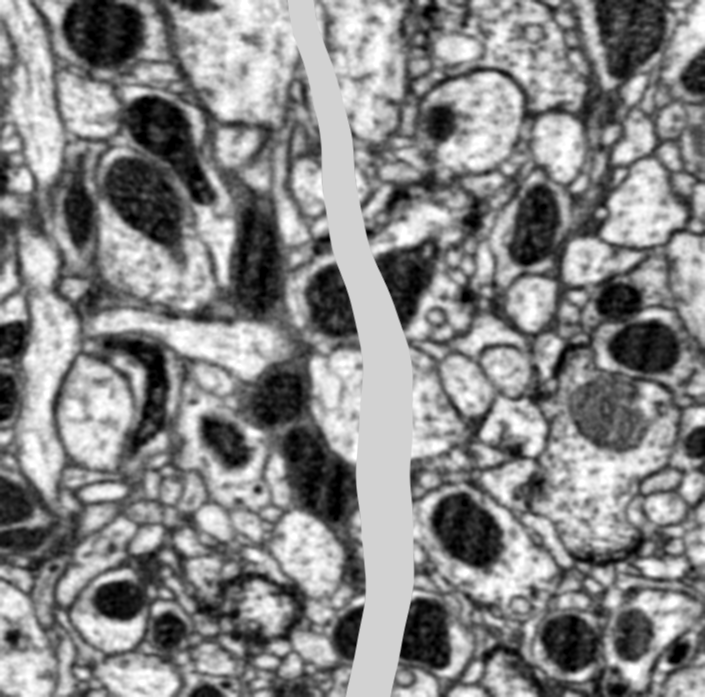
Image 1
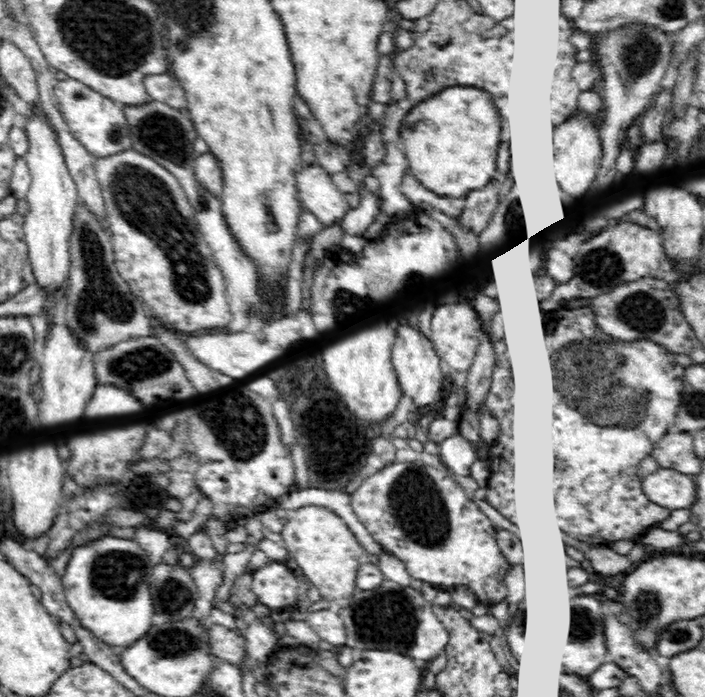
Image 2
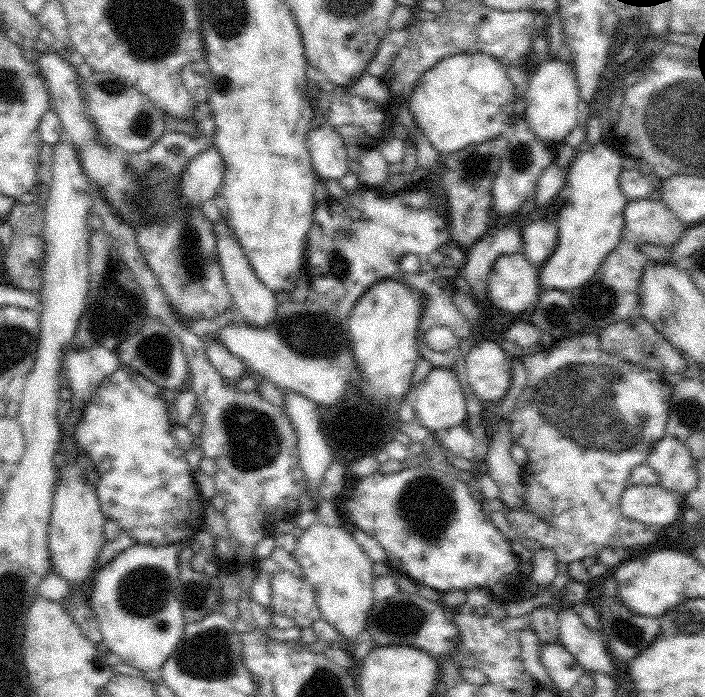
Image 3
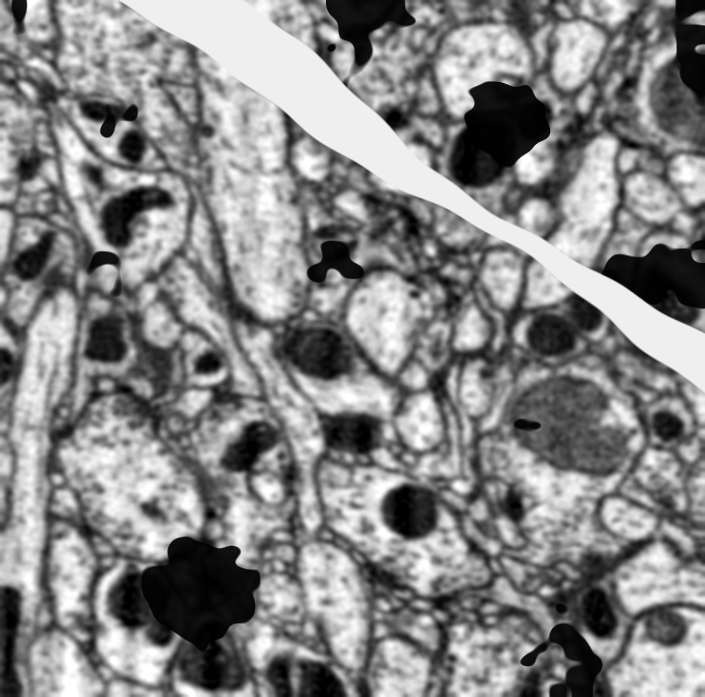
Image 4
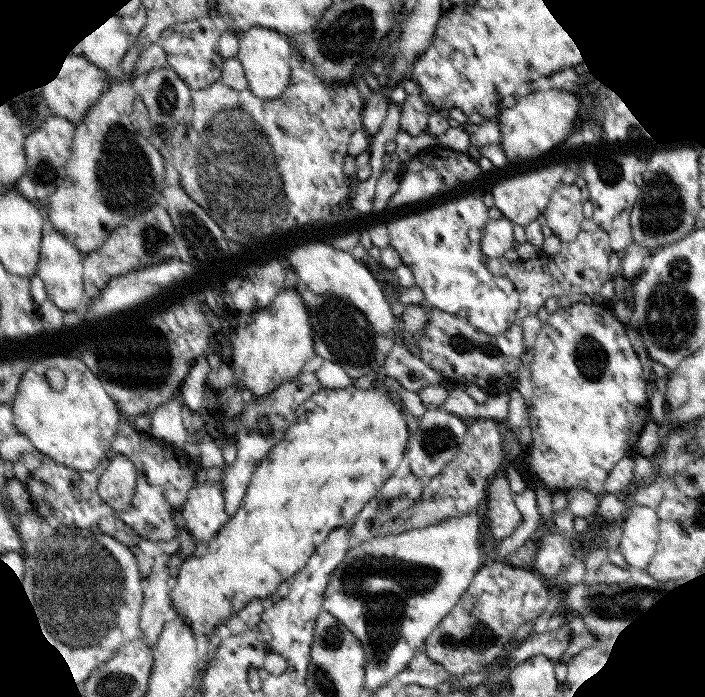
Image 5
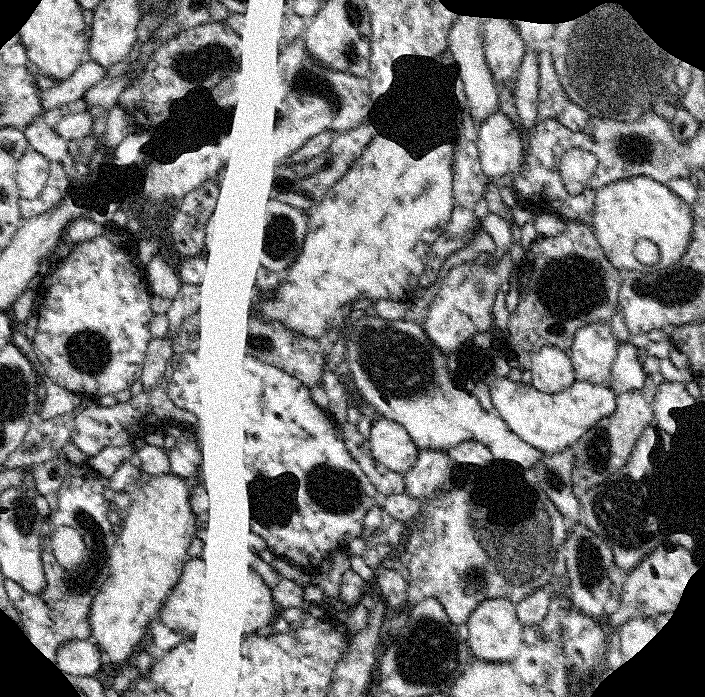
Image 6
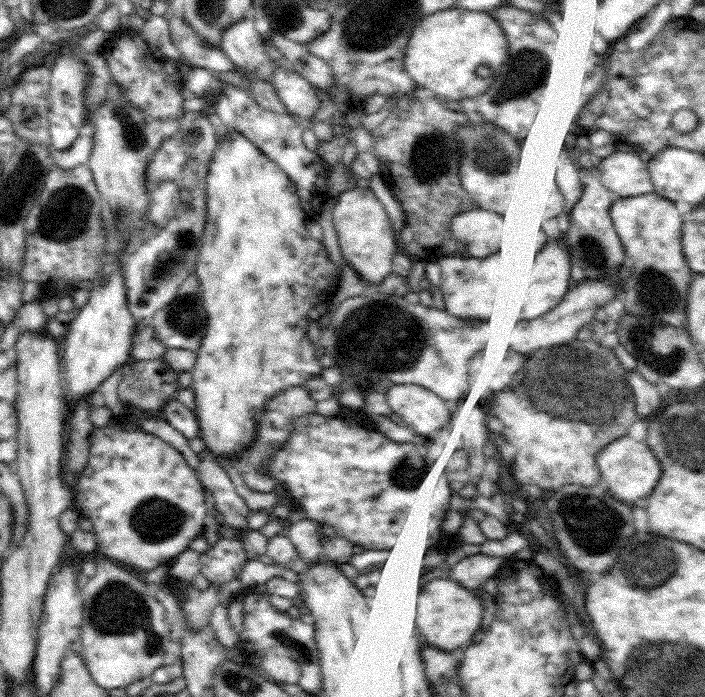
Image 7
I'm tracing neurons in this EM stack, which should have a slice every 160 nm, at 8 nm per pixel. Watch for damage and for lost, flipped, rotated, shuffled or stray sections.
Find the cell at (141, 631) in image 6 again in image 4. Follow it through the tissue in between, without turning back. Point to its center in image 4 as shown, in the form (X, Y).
(332, 581)

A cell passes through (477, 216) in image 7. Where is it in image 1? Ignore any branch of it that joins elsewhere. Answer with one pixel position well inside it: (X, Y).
(531, 302)

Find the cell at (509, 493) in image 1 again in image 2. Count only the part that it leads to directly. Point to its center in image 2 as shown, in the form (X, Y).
(457, 454)

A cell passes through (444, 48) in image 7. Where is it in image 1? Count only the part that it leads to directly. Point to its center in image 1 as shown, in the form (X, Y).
(471, 122)

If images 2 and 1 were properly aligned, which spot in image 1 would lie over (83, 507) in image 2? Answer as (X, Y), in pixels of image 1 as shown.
(87, 535)

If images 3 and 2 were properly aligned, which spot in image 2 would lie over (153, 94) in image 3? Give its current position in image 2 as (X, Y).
(125, 105)

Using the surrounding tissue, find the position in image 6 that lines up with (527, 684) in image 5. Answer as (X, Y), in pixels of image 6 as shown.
(123, 21)

